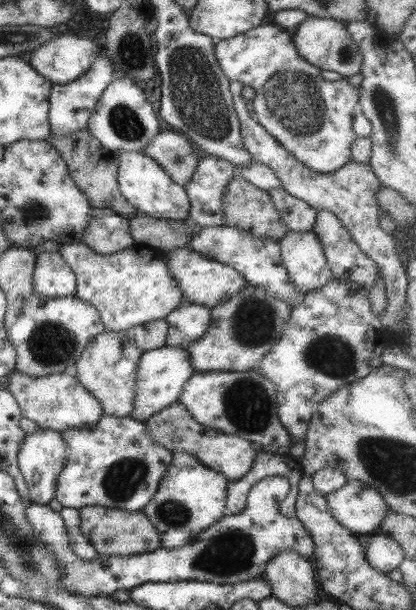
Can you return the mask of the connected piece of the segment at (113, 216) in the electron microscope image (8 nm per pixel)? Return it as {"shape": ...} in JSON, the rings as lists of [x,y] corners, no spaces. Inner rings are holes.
{"shape":[[[92,208],[82,243],[102,255],[110,255],[135,244],[129,220],[111,209]]]}

